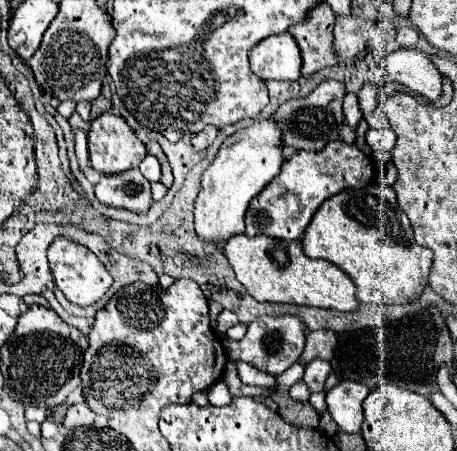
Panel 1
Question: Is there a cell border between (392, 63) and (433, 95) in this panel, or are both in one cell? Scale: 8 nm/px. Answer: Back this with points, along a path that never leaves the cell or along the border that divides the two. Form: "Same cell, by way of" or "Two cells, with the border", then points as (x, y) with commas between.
Same cell, by way of (394, 63)

